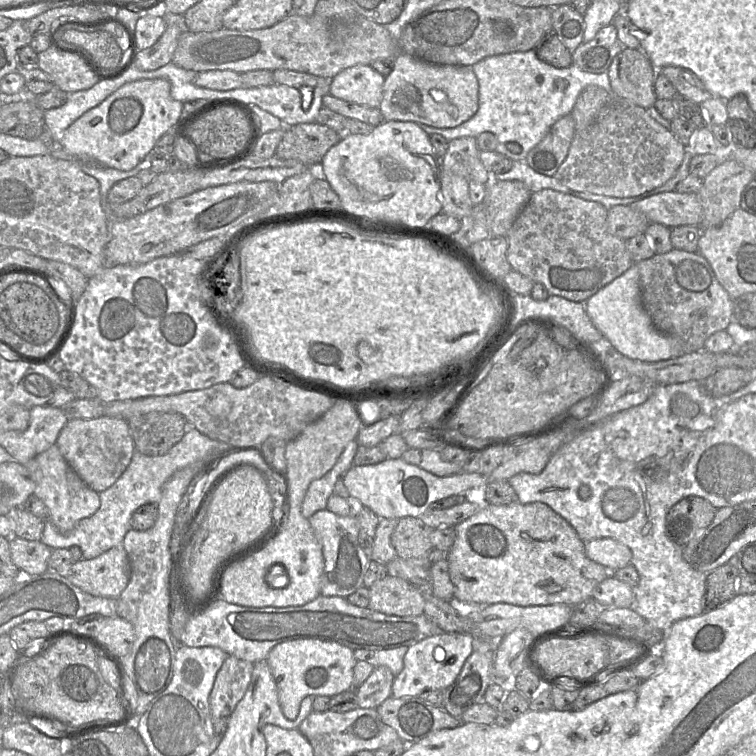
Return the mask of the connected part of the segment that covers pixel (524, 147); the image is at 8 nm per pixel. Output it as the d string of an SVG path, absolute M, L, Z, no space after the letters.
M535 49L486 57L474 64L472 70L479 84L478 110L475 115L454 128L436 128L425 124L419 126L429 136L439 134L447 141L462 137L476 138L483 132L491 132L497 140L495 151L513 161L526 161L530 150L544 138L552 125L561 117L571 114L579 95L586 87L595 85L612 92L607 72L590 73L573 64L567 68L555 68L540 60Z

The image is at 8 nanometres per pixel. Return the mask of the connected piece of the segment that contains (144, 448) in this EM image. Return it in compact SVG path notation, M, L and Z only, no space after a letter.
M151 412L127 420L135 451L146 456L168 452L187 430L186 420L177 413Z

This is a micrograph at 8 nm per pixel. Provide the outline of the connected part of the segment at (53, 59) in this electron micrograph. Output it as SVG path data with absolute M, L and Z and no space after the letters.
M51 44L48 49L38 53L37 66L53 80L56 88L67 93L90 89L98 82L96 75L81 57L60 51Z

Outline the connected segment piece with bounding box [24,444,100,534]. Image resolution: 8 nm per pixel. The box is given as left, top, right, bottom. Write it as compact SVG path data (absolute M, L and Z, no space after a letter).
M55 444L24 466L35 483L34 495L45 504L48 519L60 533L68 534L81 519L90 517L99 509L99 493L83 482L65 461Z

